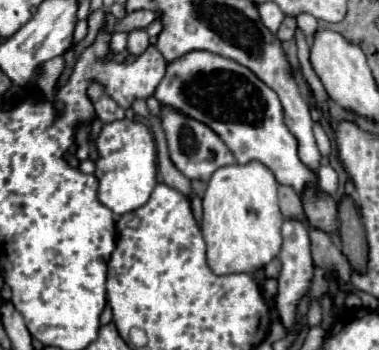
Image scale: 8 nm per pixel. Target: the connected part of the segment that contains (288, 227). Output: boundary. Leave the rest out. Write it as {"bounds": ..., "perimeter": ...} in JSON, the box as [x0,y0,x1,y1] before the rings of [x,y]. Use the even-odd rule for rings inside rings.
{"bounds":[276,221,314,331],"perimeter":[[[284,221],[282,227],[282,249],[280,249],[280,263],[282,263],[282,271],[278,277],[278,295],[276,295],[276,309],[280,313],[280,321],[284,323],[284,327],[290,331],[294,325],[294,315],[296,315],[296,305],[298,301],[308,293],[310,285],[312,285],[312,273],[314,273],[314,263],[312,263],[312,255],[310,255],[310,237],[308,237],[308,229],[306,225],[302,225],[302,221]]]}

